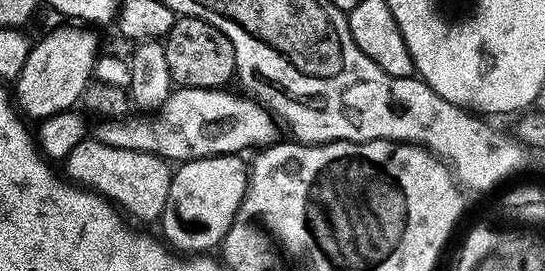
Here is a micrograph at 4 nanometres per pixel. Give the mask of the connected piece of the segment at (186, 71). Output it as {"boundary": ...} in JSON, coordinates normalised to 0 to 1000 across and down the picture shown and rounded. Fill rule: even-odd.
{"boundary":[[[321,63],[316,103],[301,144],[308,266],[321,321],[404,328],[415,325],[433,288],[433,177],[404,118],[404,103],[356,63]]]}

